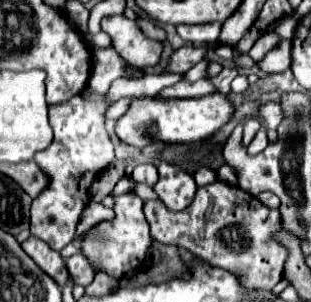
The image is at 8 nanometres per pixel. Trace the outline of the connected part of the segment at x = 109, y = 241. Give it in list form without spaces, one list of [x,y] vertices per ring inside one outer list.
[[[133,192],[131,196],[115,196],[115,218],[107,220],[107,228],[91,228],[89,236],[83,236],[87,238],[85,240],[87,244],[81,244],[79,240],[81,254],[89,260],[89,264],[97,272],[105,272],[115,280],[121,280],[127,272],[133,272],[143,264],[147,248],[151,246],[151,236],[149,236],[149,224],[141,208],[143,200]]]

